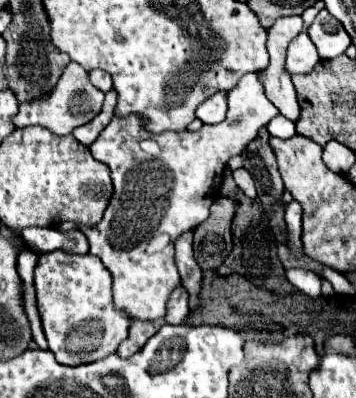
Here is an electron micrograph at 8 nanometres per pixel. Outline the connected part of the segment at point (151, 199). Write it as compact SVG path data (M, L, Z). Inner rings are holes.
M246 74L236 88L228 92L228 112L226 120L216 126L202 126L198 132L162 132L152 134L144 130L144 120L136 114L128 118L114 118L90 146L90 152L96 160L104 162L110 168L114 192L104 210L104 216L98 224L86 228L78 224L64 222L56 226L58 230L78 228L90 242L90 254L98 256L102 264L110 270L114 278L114 304L120 310L126 310L134 320L158 320L166 314L166 302L172 290L180 284L180 274L174 262L174 242L180 234L194 230L208 218L208 208L218 198L222 172L230 156L242 154L244 148L258 136L258 130L266 126L274 116L278 116L278 108L270 104L266 98L258 74Z

